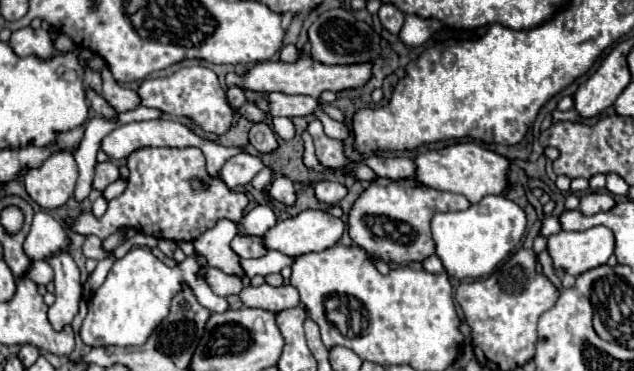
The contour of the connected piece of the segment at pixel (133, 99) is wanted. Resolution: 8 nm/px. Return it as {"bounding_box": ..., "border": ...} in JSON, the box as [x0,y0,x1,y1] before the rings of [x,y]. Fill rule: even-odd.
{"bounding_box":[102,69,140,113],"border":[[[108,69],[102,71],[102,79],[104,79],[104,91],[102,97],[108,101],[110,107],[116,109],[116,113],[126,113],[126,111],[134,111],[136,107],[140,107],[140,97],[136,91],[132,89],[124,89],[120,87],[114,79],[112,73]]]}

